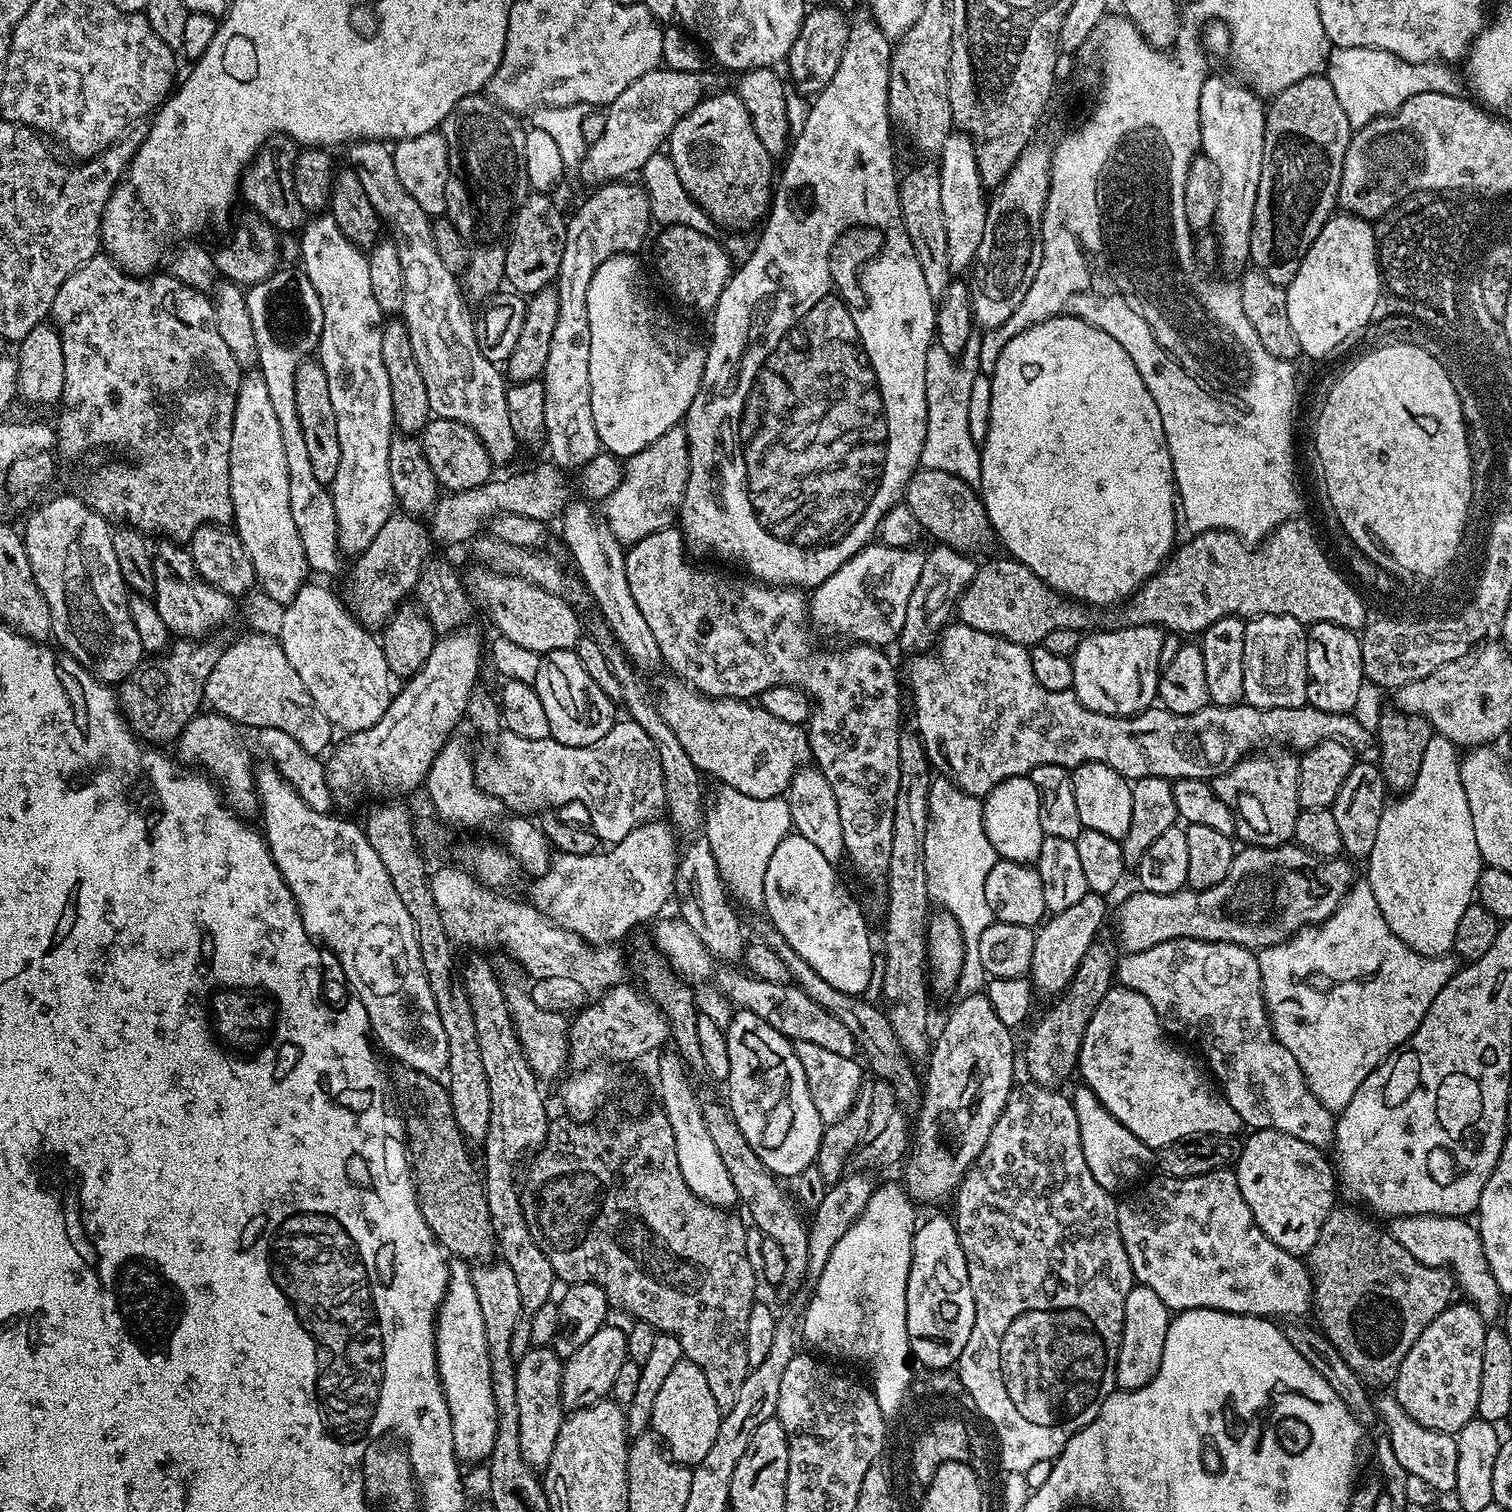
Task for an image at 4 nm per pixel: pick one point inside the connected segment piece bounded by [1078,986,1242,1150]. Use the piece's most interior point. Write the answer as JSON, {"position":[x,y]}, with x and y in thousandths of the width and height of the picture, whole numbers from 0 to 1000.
{"position":[765,721]}

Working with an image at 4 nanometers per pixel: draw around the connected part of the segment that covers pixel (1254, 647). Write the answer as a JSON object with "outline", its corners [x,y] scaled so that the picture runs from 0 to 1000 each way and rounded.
{"outline":[[[831,407],[826,409],[823,414],[823,463],[833,471],[839,472],[839,471],[847,471],[849,468],[854,468],[853,470],[860,470],[865,466],[865,419],[863,413],[860,411],[853,407]]]}

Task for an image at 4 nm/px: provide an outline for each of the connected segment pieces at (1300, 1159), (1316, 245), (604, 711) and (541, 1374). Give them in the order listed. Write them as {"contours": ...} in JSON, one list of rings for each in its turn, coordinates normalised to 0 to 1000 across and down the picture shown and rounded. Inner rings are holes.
{"contours":[[[[835,746],[827,751],[825,755],[822,755],[820,766],[816,771],[819,787],[827,799],[831,810],[848,827],[862,831],[869,824],[877,806],[882,800],[883,796],[881,796],[884,794],[885,782],[882,778],[882,771],[874,760],[866,758],[866,755],[861,755],[861,753],[856,753],[842,746]]],[[[884,142],[881,144],[884,148],[879,146],[876,147],[878,150],[878,153],[873,153],[876,158],[872,157],[868,161],[858,181],[851,188],[851,208],[853,208],[853,218],[856,218],[856,224],[858,224],[860,233],[863,236],[865,235],[865,238],[868,239],[886,228],[892,220],[905,211],[910,198],[911,187],[914,183],[911,161],[907,157],[908,149],[896,142]]],[[[366,427],[356,435],[356,438],[362,437],[362,444],[354,444],[353,454],[356,462],[362,460],[362,469],[361,475],[368,476],[365,481],[364,487],[369,489],[370,487],[378,487],[376,491],[378,494],[388,494],[389,487],[399,488],[405,481],[405,461],[397,455],[397,452],[390,446],[384,444],[385,438],[381,435],[380,431],[372,427]],[[364,433],[376,433],[376,434],[364,434]]],[[[352,891],[347,897],[341,899],[343,954],[345,956],[345,964],[353,972],[362,970],[364,962],[366,962],[366,954],[369,954],[372,941],[371,911],[372,899],[364,891]]]]}

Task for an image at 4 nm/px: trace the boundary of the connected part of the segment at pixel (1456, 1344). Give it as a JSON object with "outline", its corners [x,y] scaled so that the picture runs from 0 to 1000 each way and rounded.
{"outline":[[[970,861],[962,862],[956,865],[950,871],[949,877],[942,880],[938,885],[937,890],[930,896],[922,916],[923,927],[932,940],[945,948],[965,948],[966,944],[972,942],[976,937],[978,919],[980,911],[980,890],[983,881],[981,878],[978,878],[980,874],[976,865]]]}

